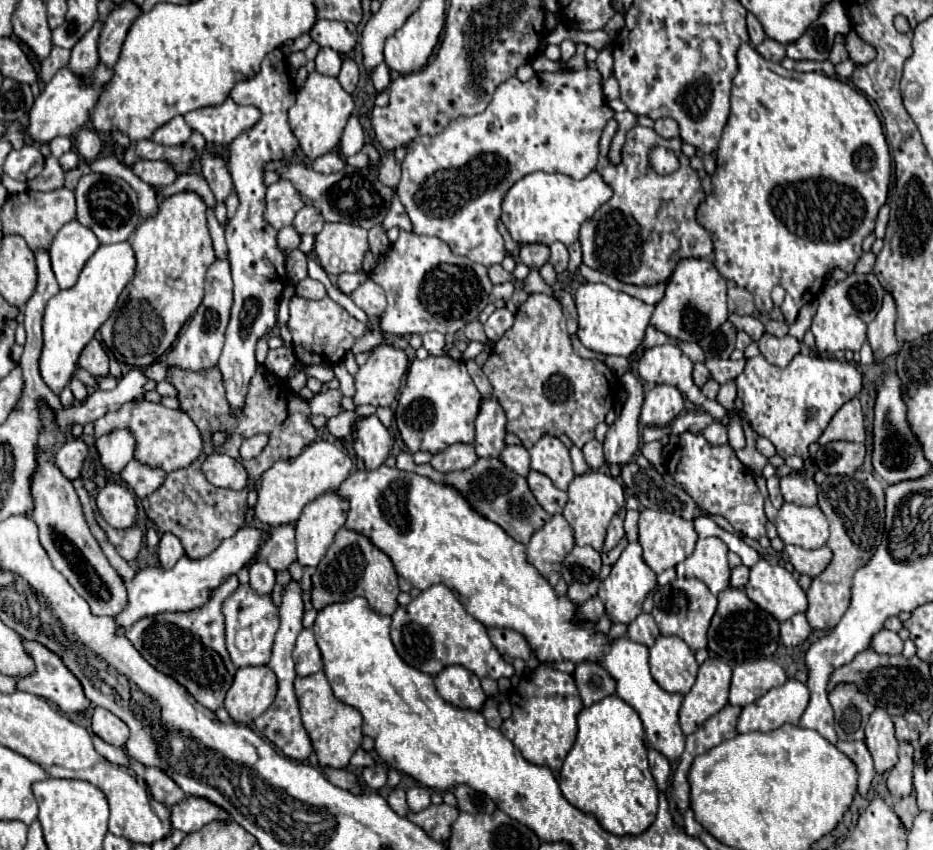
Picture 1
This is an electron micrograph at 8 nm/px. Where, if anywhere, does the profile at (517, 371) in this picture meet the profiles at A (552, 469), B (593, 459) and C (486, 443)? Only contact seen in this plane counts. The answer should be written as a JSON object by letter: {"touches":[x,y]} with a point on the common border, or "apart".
{"A":{"touches":[543,435]},"B":{"touches":[586,442]},"C":{"touches":[504,412]}}

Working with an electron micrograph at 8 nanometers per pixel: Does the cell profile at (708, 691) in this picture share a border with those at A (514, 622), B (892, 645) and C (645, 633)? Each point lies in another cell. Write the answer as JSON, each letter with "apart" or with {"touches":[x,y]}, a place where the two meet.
{"A":{"touches":[678,717]},"B":"apart","C":"apart"}

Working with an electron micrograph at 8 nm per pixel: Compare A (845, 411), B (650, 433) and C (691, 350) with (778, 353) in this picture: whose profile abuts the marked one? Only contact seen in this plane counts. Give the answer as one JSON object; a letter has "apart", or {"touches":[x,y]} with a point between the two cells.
{"A":"apart","B":"apart","C":"apart"}

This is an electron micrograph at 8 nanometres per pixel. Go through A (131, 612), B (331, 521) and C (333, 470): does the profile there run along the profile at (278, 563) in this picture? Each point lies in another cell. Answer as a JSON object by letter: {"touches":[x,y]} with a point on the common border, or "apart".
{"A":{"touches":[260,546]},"B":{"touches":[295,540]},"C":{"touches":[282,524]}}

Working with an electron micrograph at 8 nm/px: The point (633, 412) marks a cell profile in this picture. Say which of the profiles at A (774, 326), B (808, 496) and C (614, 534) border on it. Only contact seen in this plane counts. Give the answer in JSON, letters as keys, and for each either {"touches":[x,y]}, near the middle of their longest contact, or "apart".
{"A":"apart","B":"apart","C":"apart"}

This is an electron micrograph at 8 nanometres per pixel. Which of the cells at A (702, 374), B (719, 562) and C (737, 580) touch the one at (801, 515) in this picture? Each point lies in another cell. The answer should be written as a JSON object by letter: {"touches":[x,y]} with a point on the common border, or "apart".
{"A":"apart","B":"apart","C":"apart"}

